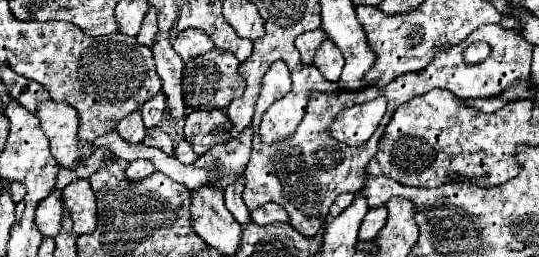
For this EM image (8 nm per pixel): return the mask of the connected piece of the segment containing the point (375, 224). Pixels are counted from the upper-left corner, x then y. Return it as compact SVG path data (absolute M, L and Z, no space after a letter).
M376 207L376 209L370 209L360 225L360 233L358 233L358 239L362 241L372 241L374 237L378 237L382 225L386 225L386 221L382 221L382 217L386 217L386 209L384 207Z

